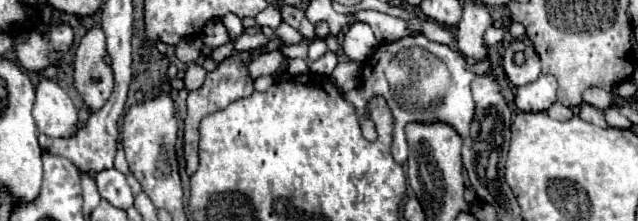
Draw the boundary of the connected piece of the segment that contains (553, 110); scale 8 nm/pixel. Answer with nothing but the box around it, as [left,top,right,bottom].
[546,104,574,120]

